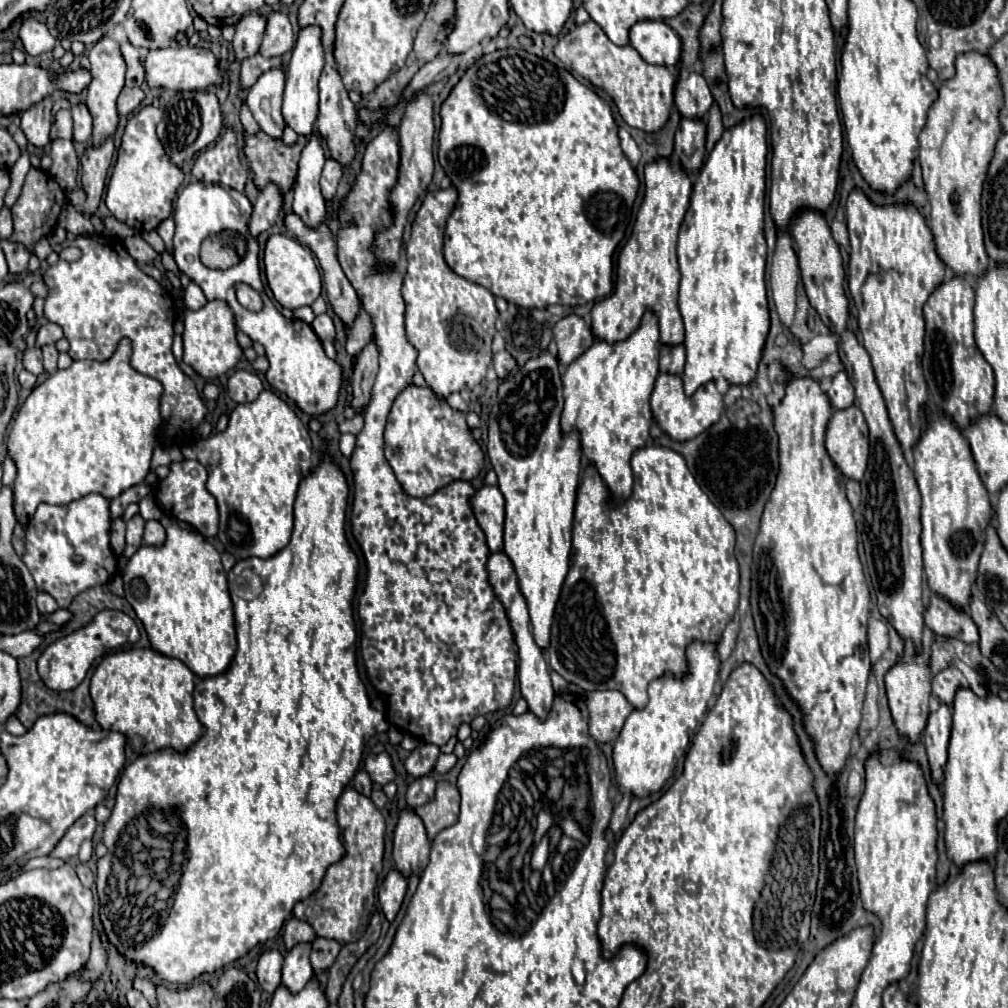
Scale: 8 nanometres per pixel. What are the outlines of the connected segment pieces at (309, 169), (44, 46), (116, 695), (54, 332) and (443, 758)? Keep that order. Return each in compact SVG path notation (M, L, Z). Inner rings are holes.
M312 136L310 142L302 150L302 158L298 164L298 180L294 184L294 214L308 228L318 228L326 222L326 200L320 194L318 178L324 166L324 152L320 146L320 138Z
M32 16L22 18L20 24L20 40L24 44L24 50L32 56L38 56L42 52L50 52L56 44L56 38L48 32L44 24L34 20Z
M150 648L146 650L126 650L106 656L92 680L90 680L90 696L94 702L96 722L102 730L120 732L128 738L128 744L134 746L136 754L150 754L164 748L172 748L176 752L186 752L204 732L192 708L192 692L194 692L194 674L176 658L162 656Z
M48 322L48 324L44 324L44 326L38 330L36 346L42 348L42 346L48 344L48 342L50 342L50 344L56 344L60 338L62 338L62 328L56 326L56 324L52 324L52 322Z
M440 754L434 770L436 770L438 774L446 774L446 772L450 772L454 766L456 766L456 756L454 756L454 754Z

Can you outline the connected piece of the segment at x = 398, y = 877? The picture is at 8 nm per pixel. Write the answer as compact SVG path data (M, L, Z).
M392 870L378 890L378 902L380 902L382 912L388 922L392 922L396 918L396 914L404 902L404 894L406 894L406 878L400 872Z

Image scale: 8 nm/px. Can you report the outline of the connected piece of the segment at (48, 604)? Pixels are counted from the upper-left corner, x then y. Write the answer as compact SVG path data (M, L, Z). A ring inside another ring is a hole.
M38 594L38 598L36 598L36 602L38 602L38 610L40 610L40 614L42 616L46 616L46 614L54 614L56 610L58 610L58 604L56 604L56 600L50 596L50 594Z

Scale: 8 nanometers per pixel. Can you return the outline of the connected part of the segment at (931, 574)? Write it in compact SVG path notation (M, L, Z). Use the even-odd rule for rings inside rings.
M932 414L928 430L922 434L920 442L914 448L914 478L922 494L922 550L924 550L924 574L928 588L934 594L942 596L956 608L968 608L968 596L972 596L972 588L976 584L976 568L984 550L986 528L992 522L992 504L990 494L986 492L980 476L976 472L976 464L972 460L972 452L962 432L944 416Z

